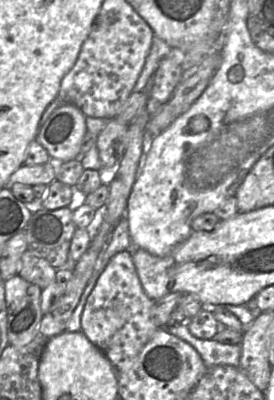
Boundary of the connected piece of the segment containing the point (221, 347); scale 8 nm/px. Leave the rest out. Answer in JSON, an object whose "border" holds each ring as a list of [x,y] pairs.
{"border":[[[187,322],[163,328],[166,328],[170,334],[189,343],[199,353],[207,369],[217,365],[239,367],[241,356],[240,344],[229,345],[221,343],[214,338],[197,338],[190,333]]]}

